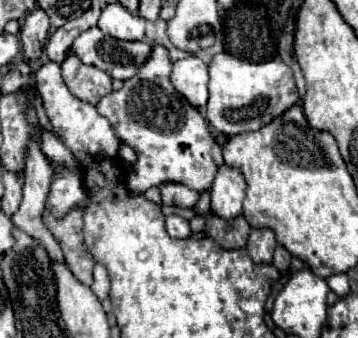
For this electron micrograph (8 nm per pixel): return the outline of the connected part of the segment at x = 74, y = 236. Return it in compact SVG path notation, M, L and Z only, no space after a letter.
M47 206L43 212L43 224L59 242L65 254L65 264L69 266L73 276L89 286L93 282L93 254L83 242L83 214L83 208L73 208L63 218L57 218Z

